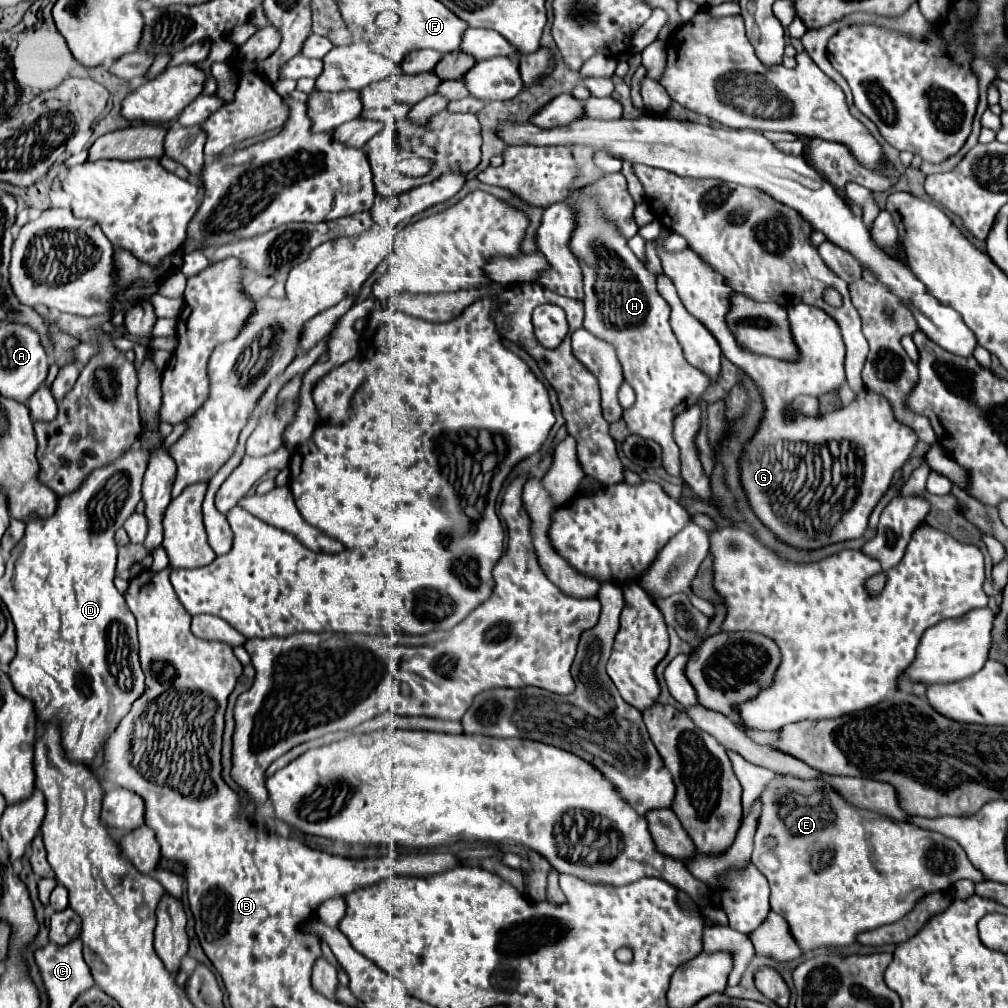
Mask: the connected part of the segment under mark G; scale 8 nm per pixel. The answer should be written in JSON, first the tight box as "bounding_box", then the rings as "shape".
{"bounding_box":[654,227,918,551],"shape":[[[664,227],[654,241],[664,275],[672,279],[684,307],[718,339],[724,357],[752,379],[764,399],[760,425],[744,445],[738,461],[740,483],[746,491],[752,513],[774,533],[776,539],[804,551],[816,551],[832,543],[862,537],[872,509],[888,493],[892,475],[914,451],[918,435],[894,417],[888,399],[872,391],[860,391],[850,407],[842,407],[832,415],[818,419],[802,417],[798,413],[790,415],[786,407],[792,401],[792,389],[794,397],[820,397],[838,389],[846,381],[846,350],[838,323],[818,307],[804,303],[790,305],[788,321],[800,351],[796,363],[778,361],[744,349],[726,325],[732,287],[692,249],[678,253],[666,251],[662,243],[668,233],[670,231]]]}

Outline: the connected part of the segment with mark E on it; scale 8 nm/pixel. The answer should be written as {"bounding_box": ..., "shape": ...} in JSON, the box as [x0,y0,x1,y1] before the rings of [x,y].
{"bounding_box":[686,773,978,953],"shape":[[[776,773],[770,785],[760,793],[760,801],[760,817],[760,803],[754,801],[750,813],[746,815],[736,833],[734,847],[730,847],[720,857],[706,857],[698,853],[686,867],[690,867],[694,877],[702,879],[710,889],[720,889],[720,875],[728,869],[740,869],[750,865],[752,853],[752,863],[770,883],[772,911],[782,913],[782,917],[790,921],[790,931],[794,933],[794,939],[804,953],[816,947],[850,945],[856,941],[858,933],[900,921],[916,907],[916,903],[924,895],[934,891],[948,891],[958,879],[974,881],[974,871],[978,871],[954,839],[948,839],[928,829],[920,829],[910,823],[898,823],[866,809],[856,809],[822,779],[798,779],[792,775]]]}

